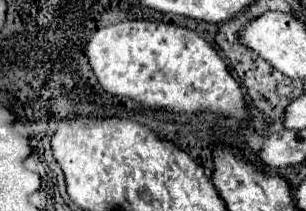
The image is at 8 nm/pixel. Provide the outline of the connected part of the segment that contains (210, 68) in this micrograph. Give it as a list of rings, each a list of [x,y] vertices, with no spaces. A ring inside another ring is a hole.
[[[121,21],[97,29],[87,43],[89,63],[101,83],[101,87],[113,95],[125,95],[141,101],[145,107],[167,107],[183,113],[191,111],[211,111],[233,117],[237,121],[247,119],[245,101],[239,83],[227,71],[219,53],[197,33],[165,23],[151,21]]]

